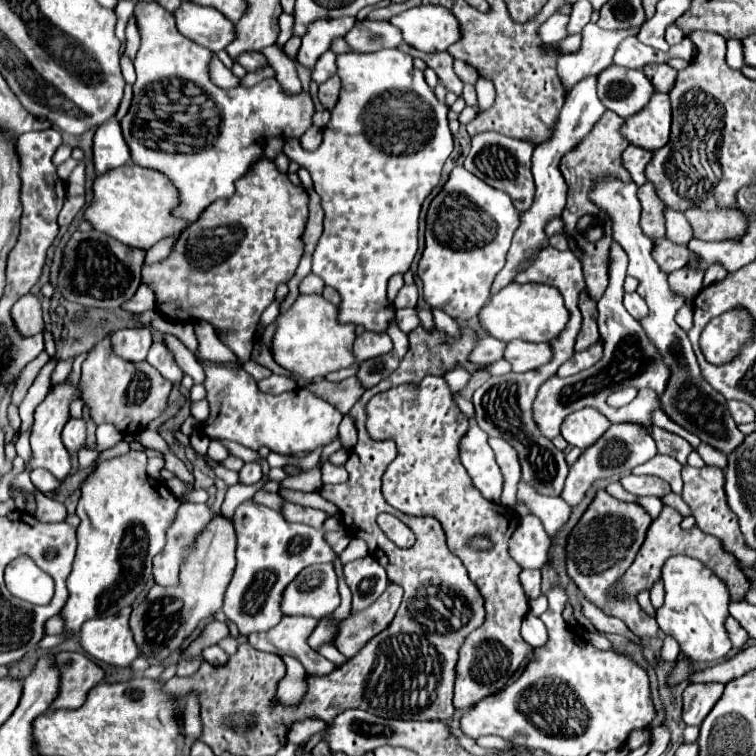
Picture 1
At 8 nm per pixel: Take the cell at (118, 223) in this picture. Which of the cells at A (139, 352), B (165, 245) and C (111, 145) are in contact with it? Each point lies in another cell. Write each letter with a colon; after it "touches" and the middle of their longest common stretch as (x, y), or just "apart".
A: apart
B: touches (160, 239)
C: touches (113, 168)

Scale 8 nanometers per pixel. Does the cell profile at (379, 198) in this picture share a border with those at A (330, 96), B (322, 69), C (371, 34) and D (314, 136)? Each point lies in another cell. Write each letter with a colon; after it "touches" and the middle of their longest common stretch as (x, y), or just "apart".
A: touches (339, 90)
B: touches (335, 64)
C: touches (376, 51)
D: touches (311, 149)

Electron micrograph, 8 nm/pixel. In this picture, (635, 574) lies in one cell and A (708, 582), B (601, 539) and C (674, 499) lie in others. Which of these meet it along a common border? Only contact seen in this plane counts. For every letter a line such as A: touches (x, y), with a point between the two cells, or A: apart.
A: touches (704, 566)
B: touches (636, 553)
C: touches (675, 510)

